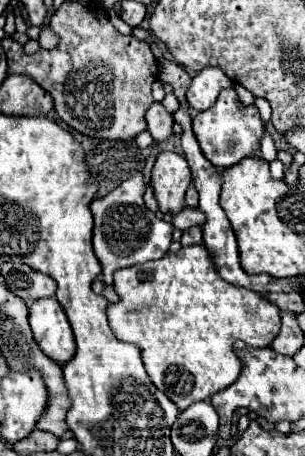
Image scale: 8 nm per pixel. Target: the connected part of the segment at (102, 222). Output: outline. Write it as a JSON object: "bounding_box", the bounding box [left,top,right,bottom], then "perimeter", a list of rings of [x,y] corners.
{"bounding_box":[91,173,173,285],"perimeter":[[[137,173],[137,175],[129,177],[127,181],[123,181],[109,195],[95,199],[91,203],[91,211],[95,217],[93,251],[103,267],[101,281],[105,285],[113,285],[113,273],[117,269],[147,263],[151,259],[161,259],[169,251],[173,225],[169,221],[155,217],[147,209],[147,205],[143,201],[143,193],[145,193],[145,181],[143,181],[143,175]]]}

